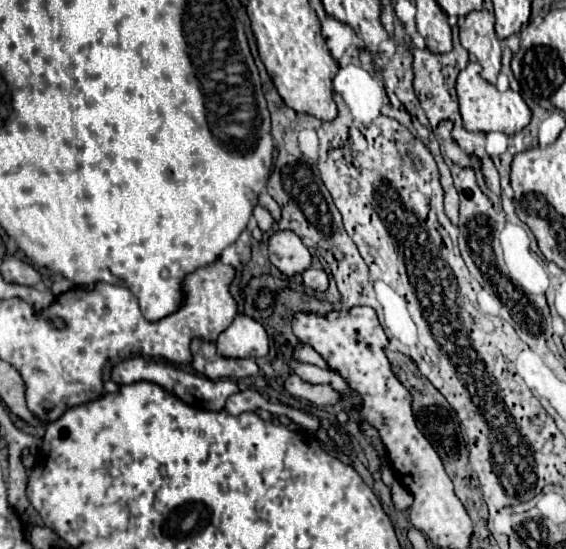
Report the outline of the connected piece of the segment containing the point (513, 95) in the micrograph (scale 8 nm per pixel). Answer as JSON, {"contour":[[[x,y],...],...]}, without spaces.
{"contour":[[[471,60],[465,70],[457,76],[457,98],[459,98],[459,110],[463,118],[463,126],[469,132],[503,132],[505,136],[513,136],[521,132],[529,120],[531,120],[531,110],[521,98],[519,92],[505,90],[499,92],[493,84],[481,78],[481,66],[479,62]]]}

